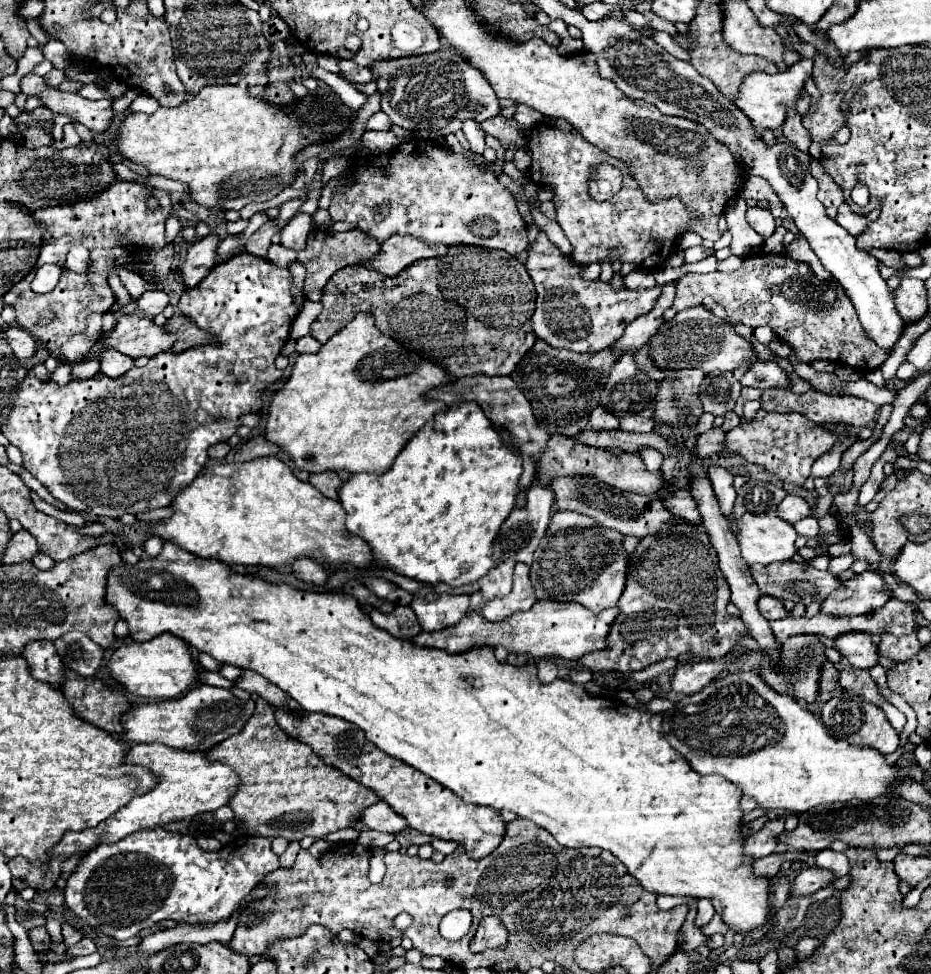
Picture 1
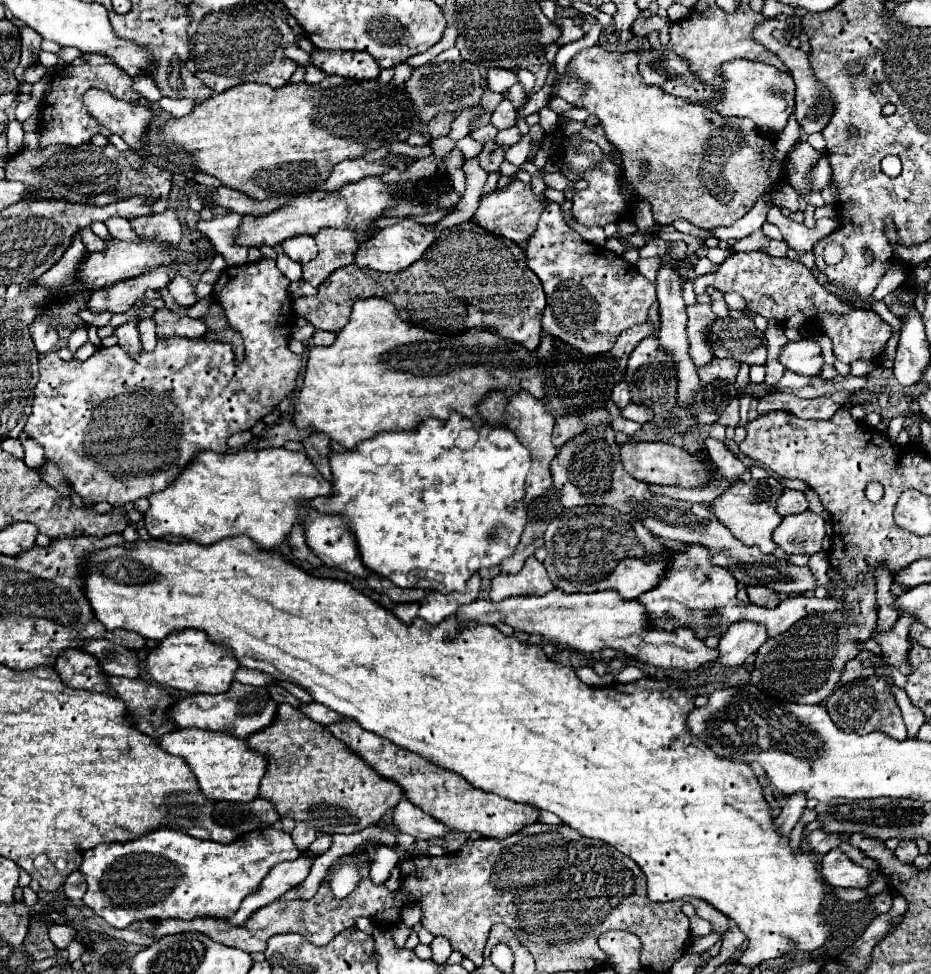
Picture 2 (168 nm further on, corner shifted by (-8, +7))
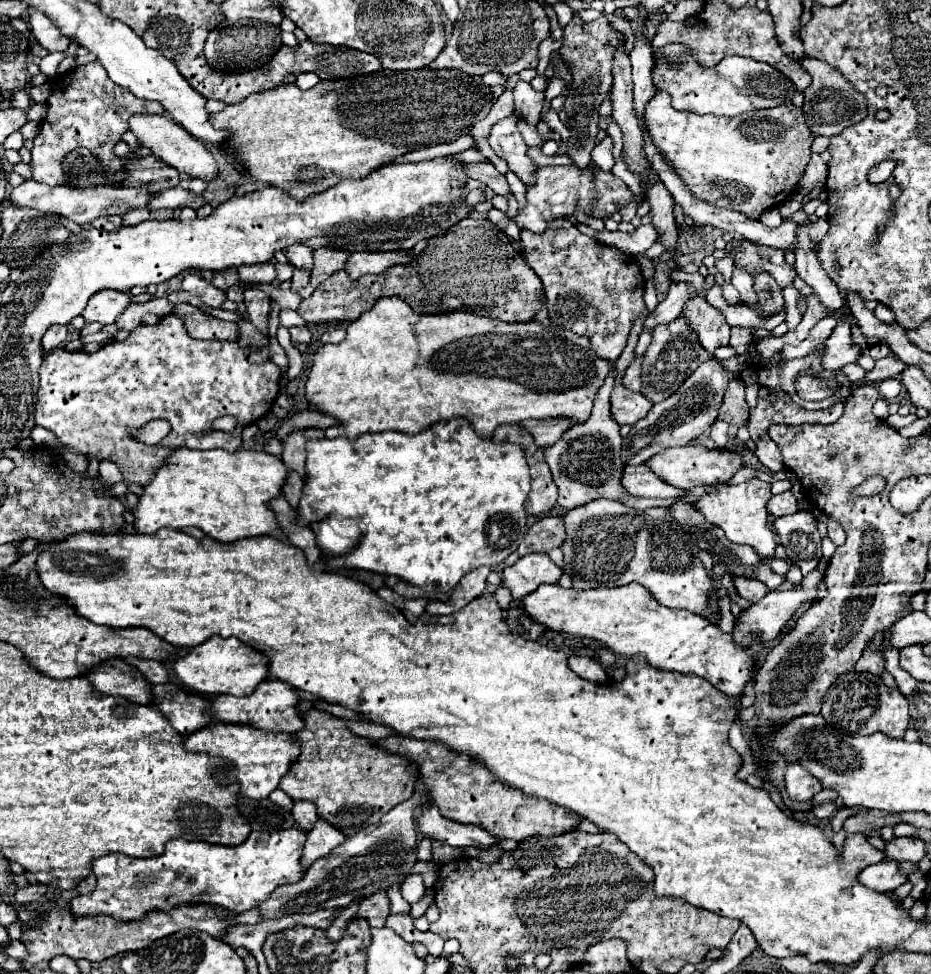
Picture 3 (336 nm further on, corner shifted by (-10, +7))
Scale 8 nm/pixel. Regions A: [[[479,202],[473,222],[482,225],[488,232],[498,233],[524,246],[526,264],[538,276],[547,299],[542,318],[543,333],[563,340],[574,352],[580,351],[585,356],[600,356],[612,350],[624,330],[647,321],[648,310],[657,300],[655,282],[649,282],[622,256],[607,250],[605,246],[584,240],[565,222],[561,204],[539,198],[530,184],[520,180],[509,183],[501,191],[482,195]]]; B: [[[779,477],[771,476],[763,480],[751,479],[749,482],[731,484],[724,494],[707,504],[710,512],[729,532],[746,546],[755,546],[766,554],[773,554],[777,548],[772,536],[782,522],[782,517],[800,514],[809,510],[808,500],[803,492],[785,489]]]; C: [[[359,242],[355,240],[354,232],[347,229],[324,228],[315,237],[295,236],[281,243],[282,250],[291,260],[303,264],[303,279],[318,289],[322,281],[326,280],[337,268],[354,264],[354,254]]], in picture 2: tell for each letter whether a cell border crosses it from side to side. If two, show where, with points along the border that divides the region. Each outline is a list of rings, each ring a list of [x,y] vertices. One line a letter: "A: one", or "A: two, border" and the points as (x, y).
A: two, border (548, 202), (538, 218), (535, 229), (523, 245)
B: two, border (784, 488), (775, 501), (775, 510), (783, 516)
C: two, border (314, 237), (313, 240), (317, 252), (303, 265)

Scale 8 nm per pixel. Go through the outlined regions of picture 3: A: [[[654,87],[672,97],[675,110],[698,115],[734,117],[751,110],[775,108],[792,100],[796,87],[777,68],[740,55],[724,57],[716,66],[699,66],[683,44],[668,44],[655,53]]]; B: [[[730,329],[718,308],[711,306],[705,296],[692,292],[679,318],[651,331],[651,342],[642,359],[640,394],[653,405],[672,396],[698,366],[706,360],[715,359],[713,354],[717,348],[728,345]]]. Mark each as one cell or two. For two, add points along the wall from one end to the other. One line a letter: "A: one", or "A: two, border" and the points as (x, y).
A: one
B: two, border (681, 315), (695, 334), (697, 341), (712, 354)

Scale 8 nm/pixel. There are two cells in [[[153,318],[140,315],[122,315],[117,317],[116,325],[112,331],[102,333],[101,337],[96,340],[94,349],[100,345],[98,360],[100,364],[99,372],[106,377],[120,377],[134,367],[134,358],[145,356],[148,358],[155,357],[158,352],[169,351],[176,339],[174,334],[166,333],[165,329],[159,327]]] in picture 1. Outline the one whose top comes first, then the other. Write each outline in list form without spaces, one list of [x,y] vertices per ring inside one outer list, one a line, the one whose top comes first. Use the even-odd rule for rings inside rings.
[[[136,314],[118,316],[112,331],[102,333],[93,345],[94,349],[100,345],[98,353],[101,353],[114,348],[132,359],[141,356],[152,358],[158,352],[169,351],[176,339],[175,335],[166,333],[152,319]]]
[[[114,348],[99,353],[97,358],[100,364],[99,372],[106,377],[120,377],[135,366],[131,357],[114,350]]]

